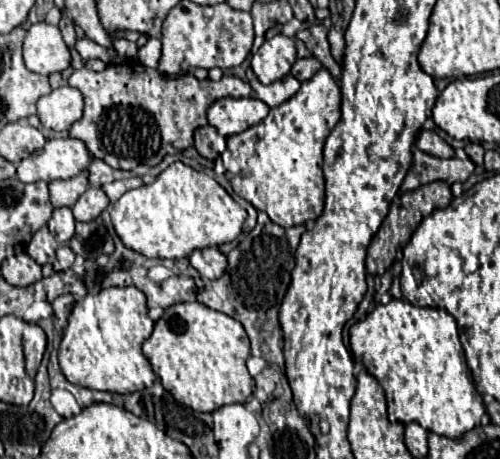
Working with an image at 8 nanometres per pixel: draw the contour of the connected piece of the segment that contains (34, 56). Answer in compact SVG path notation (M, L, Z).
M37 22L27 28L23 40L23 58L31 72L45 76L65 70L71 62L69 48L61 38L59 28L47 22Z

